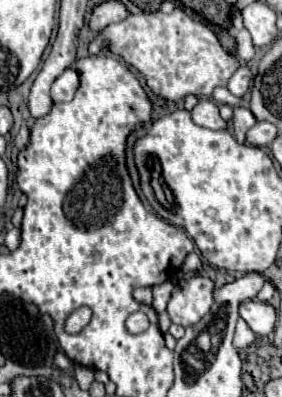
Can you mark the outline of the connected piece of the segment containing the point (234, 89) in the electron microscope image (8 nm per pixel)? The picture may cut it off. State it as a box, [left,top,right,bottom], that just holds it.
[227,64,251,98]

